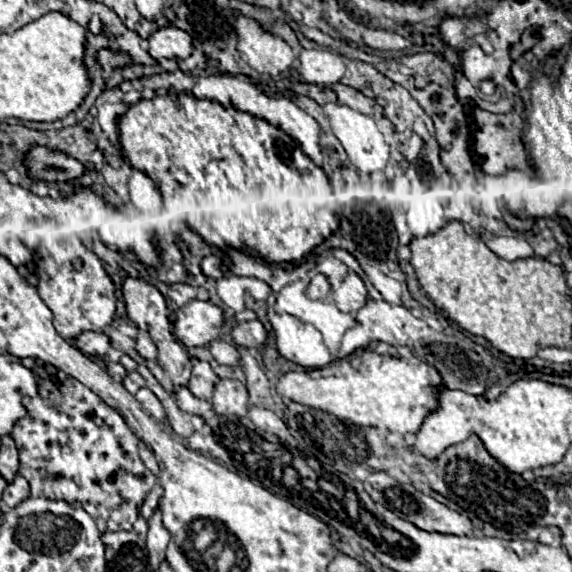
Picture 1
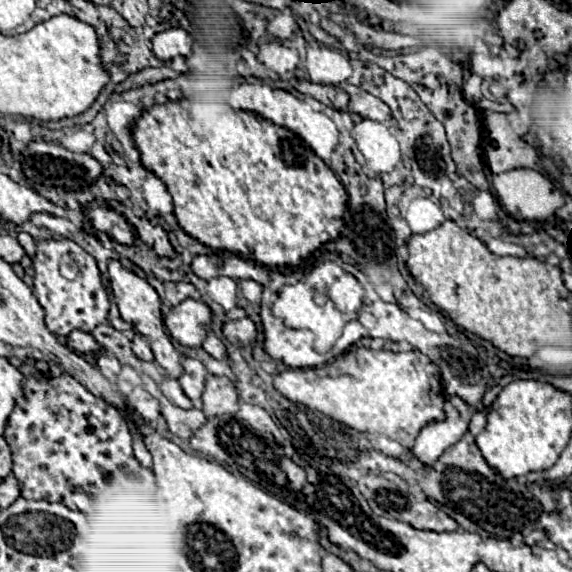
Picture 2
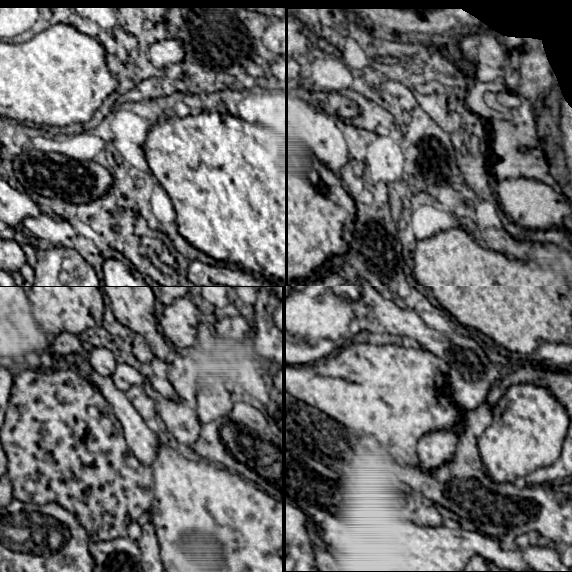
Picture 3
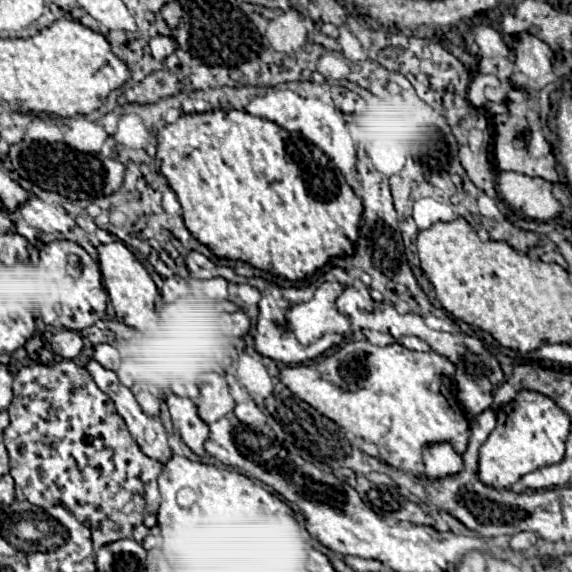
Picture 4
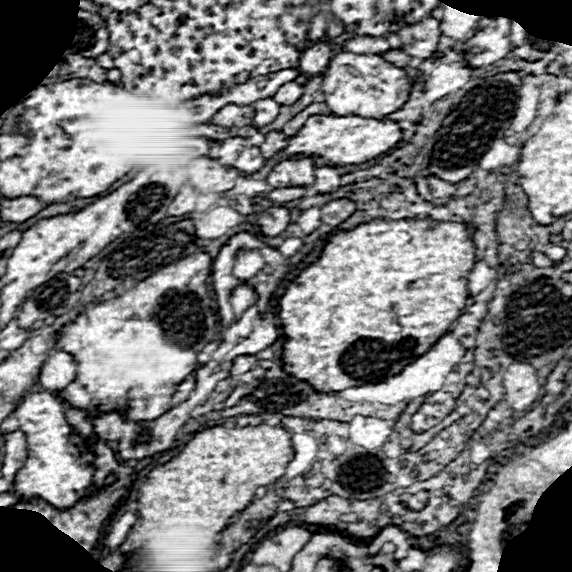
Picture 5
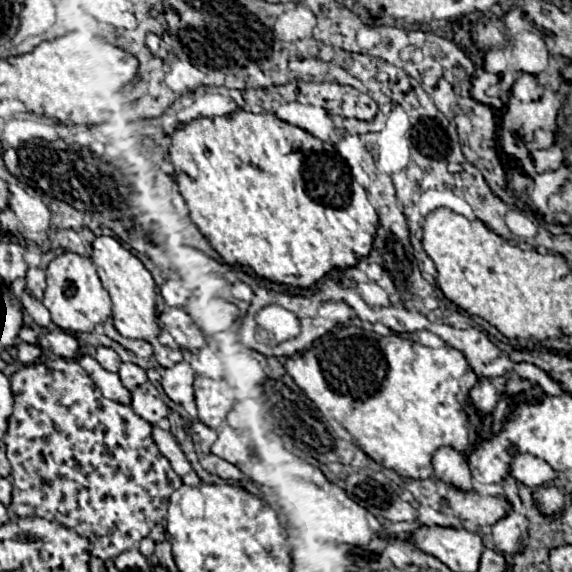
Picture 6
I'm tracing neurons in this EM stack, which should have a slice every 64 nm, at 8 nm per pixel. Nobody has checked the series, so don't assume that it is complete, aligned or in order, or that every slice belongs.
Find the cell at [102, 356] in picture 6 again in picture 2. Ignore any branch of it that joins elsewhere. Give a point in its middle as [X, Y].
[110, 367]

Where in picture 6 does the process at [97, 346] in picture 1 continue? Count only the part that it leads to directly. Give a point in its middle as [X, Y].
[61, 343]

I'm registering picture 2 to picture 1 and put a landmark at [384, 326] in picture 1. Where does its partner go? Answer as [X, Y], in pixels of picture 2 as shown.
[378, 326]

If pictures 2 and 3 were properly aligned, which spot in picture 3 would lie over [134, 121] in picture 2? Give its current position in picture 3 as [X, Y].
[133, 129]

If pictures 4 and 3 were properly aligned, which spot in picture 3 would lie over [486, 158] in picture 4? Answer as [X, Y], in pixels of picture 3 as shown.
[488, 166]

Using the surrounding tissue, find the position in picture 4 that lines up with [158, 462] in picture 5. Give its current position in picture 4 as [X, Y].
[496, 341]

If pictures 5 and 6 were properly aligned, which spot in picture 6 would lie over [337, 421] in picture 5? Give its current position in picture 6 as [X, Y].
[390, 183]

